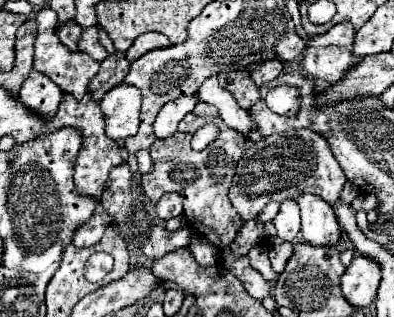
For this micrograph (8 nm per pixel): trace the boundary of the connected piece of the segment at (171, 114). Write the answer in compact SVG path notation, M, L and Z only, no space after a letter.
M192 95L192 97L178 97L178 99L174 99L174 101L168 101L168 103L160 109L160 113L158 113L158 117L156 117L154 125L152 125L156 139L172 137L172 135L176 133L178 123L182 121L182 117L184 117L186 113L190 113L196 103L198 103L198 97L196 97L196 95Z

